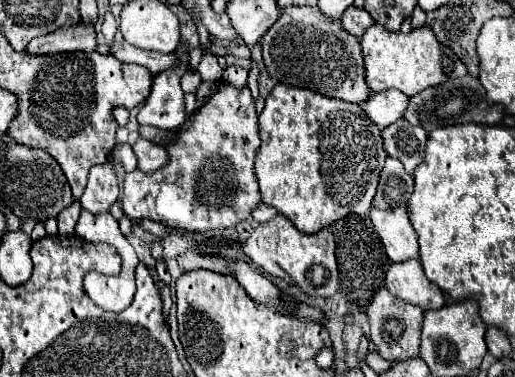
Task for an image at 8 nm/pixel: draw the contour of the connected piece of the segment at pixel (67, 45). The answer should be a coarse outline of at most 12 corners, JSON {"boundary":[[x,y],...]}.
{"boundary":[[75,24],[33,38],[25,52],[93,52],[93,26]]}

